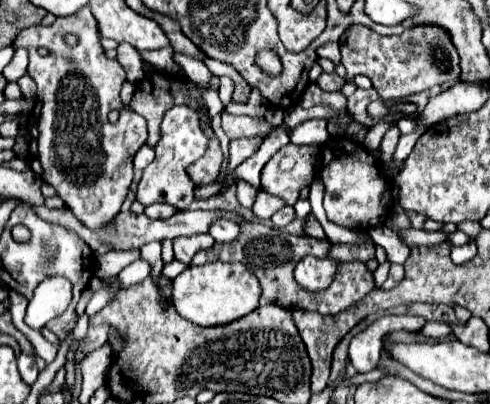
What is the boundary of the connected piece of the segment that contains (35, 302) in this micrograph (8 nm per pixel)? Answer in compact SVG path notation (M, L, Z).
M48 276L36 286L34 296L28 302L24 322L30 328L40 330L42 326L46 326L48 320L62 314L68 308L70 300L72 284L64 276Z

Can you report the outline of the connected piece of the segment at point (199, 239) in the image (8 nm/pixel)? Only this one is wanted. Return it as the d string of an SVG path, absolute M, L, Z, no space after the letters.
M196 234L196 236L184 236L184 238L174 238L174 258L184 262L184 264L190 264L192 256L198 252L198 250L204 250L204 248L212 248L214 246L214 238L210 234Z

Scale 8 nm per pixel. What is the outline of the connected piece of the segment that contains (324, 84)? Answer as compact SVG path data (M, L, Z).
M322 72L320 78L318 78L318 84L320 84L320 88L324 92L336 92L336 90L340 90L344 86L344 80L338 74L334 74L334 72L332 74Z

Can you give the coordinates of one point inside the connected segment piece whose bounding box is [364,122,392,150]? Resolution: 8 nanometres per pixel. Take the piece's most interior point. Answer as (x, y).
(372, 141)

